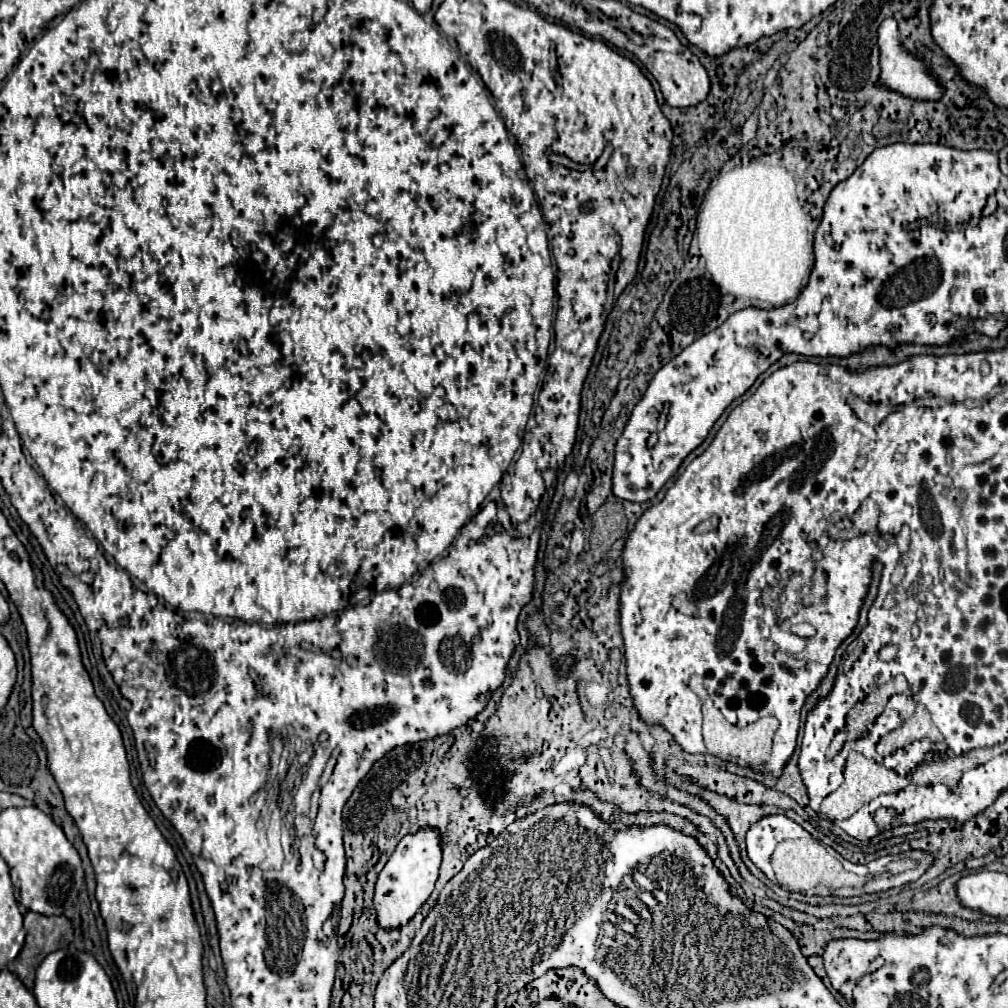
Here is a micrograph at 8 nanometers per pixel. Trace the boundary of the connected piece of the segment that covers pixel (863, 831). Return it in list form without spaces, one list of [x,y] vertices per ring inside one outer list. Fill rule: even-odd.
[[[867,803],[863,805],[861,809],[857,809],[851,817],[843,819],[843,821],[837,821],[837,825],[849,833],[851,837],[857,837],[857,839],[869,839],[875,835],[875,819],[873,819],[873,813],[875,813],[877,805],[875,803]]]

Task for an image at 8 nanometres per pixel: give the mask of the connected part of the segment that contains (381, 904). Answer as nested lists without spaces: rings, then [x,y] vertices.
[[[423,827],[417,833],[405,835],[389,857],[387,865],[379,873],[375,885],[375,909],[379,915],[379,925],[385,929],[403,927],[421,909],[421,905],[431,895],[435,881],[439,877],[441,865],[441,833],[435,827]]]

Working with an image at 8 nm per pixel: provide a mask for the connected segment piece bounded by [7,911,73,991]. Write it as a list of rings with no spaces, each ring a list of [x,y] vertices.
[[[29,911],[25,913],[25,929],[25,945],[21,953],[7,965],[7,969],[15,973],[31,991],[35,981],[35,969],[45,959],[45,955],[63,949],[73,941],[73,925],[63,915],[47,917]]]

